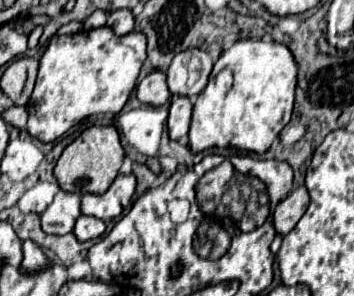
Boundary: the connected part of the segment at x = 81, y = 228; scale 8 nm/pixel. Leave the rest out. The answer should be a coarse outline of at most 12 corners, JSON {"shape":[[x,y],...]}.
{"shape":[[80,215],[74,235],[80,243],[102,237],[106,225]]}

